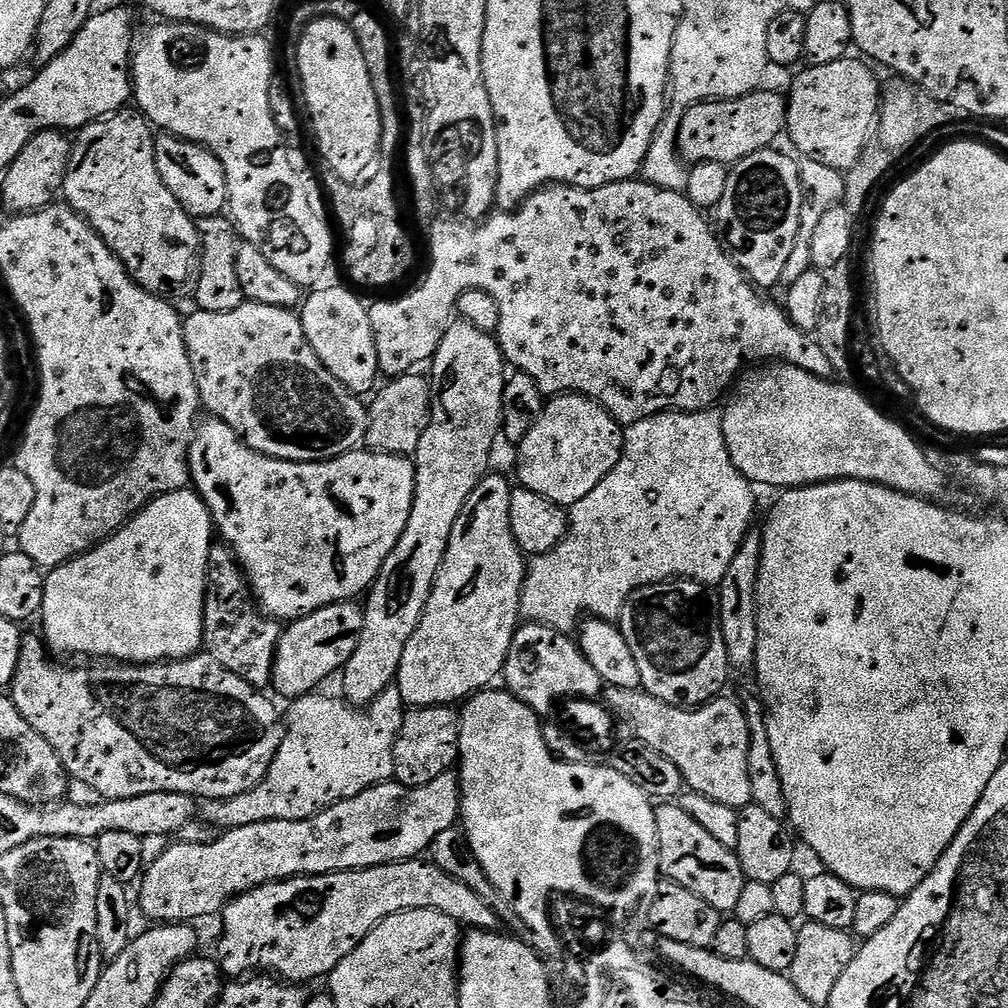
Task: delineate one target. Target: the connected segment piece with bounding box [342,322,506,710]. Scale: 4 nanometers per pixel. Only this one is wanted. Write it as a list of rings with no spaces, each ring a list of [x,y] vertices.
[[[453,322],[430,361],[432,412],[428,415],[422,442],[414,453],[416,497],[410,522],[406,522],[398,546],[390,550],[380,575],[367,593],[362,638],[358,638],[358,650],[354,650],[342,669],[343,699],[361,710],[375,702],[378,694],[395,681],[402,650],[406,650],[410,634],[418,630],[454,522],[458,522],[466,498],[474,494],[474,486],[490,471],[488,463],[492,460],[496,439],[502,436],[502,390],[506,379],[506,356],[496,340],[495,335],[472,324]]]

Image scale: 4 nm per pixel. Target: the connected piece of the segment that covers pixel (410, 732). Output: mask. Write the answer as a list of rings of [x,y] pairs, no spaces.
[[[430,706],[429,708],[413,708],[405,711],[400,733],[396,736],[394,746],[395,783],[405,784],[407,788],[426,786],[426,782],[434,782],[438,774],[449,771],[460,759],[460,717],[452,706]]]

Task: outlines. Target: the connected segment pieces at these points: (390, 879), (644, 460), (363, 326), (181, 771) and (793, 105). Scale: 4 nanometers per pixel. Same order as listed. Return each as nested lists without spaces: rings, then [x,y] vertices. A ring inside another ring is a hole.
[[[417,858],[415,860],[399,860],[396,864],[383,864],[382,866],[374,866],[373,868],[360,868],[356,872],[331,872],[330,874],[322,874],[321,876],[291,876],[288,880],[270,880],[268,883],[251,888],[249,892],[242,892],[239,896],[224,907],[222,919],[224,919],[224,937],[220,940],[220,945],[214,953],[215,959],[220,965],[221,973],[228,978],[244,978],[249,974],[264,973],[275,974],[279,979],[285,982],[305,982],[304,980],[316,980],[327,977],[338,966],[338,962],[342,962],[342,958],[346,958],[375,928],[380,925],[387,916],[393,916],[399,912],[406,910],[438,910],[442,914],[446,914],[450,918],[454,918],[456,923],[468,930],[479,930],[481,932],[494,932],[501,927],[498,914],[482,899],[478,894],[474,894],[474,890],[470,890],[470,886],[465,886],[463,882],[458,882],[458,878],[454,878],[451,874],[446,874],[446,870],[442,870],[439,866],[432,863],[428,858]]]
[[[673,410],[639,420],[637,424],[631,425],[627,429],[624,452],[620,455],[618,466],[614,466],[614,470],[610,470],[608,477],[602,482],[598,482],[598,486],[594,490],[590,490],[590,494],[586,494],[586,498],[582,498],[582,502],[571,505],[568,512],[568,533],[565,534],[564,541],[558,546],[554,546],[554,550],[541,556],[533,556],[527,561],[524,589],[520,595],[521,617],[525,621],[545,624],[554,630],[568,634],[581,623],[585,614],[597,620],[619,621],[622,606],[626,606],[628,595],[636,588],[645,588],[651,584],[658,584],[662,580],[677,578],[718,586],[722,582],[722,578],[726,578],[726,570],[730,570],[730,562],[734,562],[734,554],[738,554],[738,546],[742,546],[748,533],[753,531],[752,519],[756,516],[756,496],[752,491],[754,491],[753,485],[734,466],[725,436],[724,421],[719,411],[681,412]]]
[[[320,288],[303,297],[302,307],[298,315],[302,322],[302,330],[314,346],[314,354],[346,386],[351,392],[357,394],[371,393],[372,383],[376,376],[381,375],[380,363],[378,362],[378,346],[374,346],[374,330],[370,326],[369,305],[363,304],[348,288]]]
[[[25,635],[22,650],[18,658],[18,670],[14,674],[10,685],[10,695],[18,714],[54,746],[54,754],[62,758],[62,766],[68,771],[69,777],[87,782],[93,793],[104,800],[121,800],[122,798],[138,798],[142,794],[186,794],[193,798],[205,800],[229,800],[238,794],[246,794],[266,778],[270,766],[280,749],[280,741],[286,732],[282,727],[282,716],[276,713],[272,705],[273,697],[265,694],[261,689],[248,684],[238,674],[230,674],[226,666],[222,666],[207,654],[188,656],[185,660],[170,660],[158,664],[126,664],[123,662],[92,662],[89,668],[63,668],[60,664],[51,664],[48,661],[49,649],[39,635]]]
[[[852,59],[808,66],[805,72],[797,74],[788,100],[787,131],[790,136],[792,132],[795,151],[837,170],[853,168],[864,157],[880,114],[882,84],[872,73],[873,65]]]

